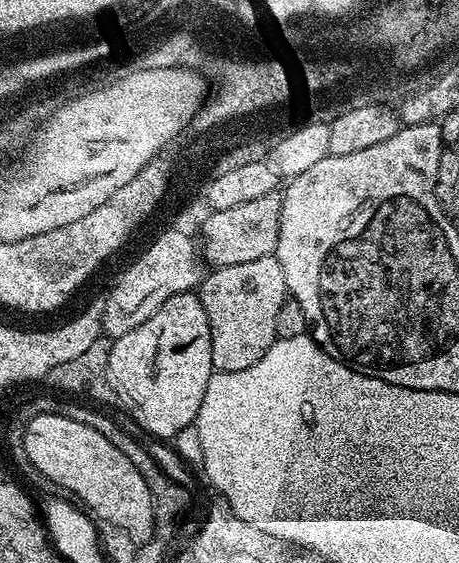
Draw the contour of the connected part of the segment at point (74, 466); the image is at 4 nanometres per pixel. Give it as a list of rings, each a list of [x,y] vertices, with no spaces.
[[[40,415],[28,421],[23,443],[36,469],[49,481],[76,493],[79,504],[91,516],[110,519],[112,525],[126,527],[143,538],[155,537],[154,506],[144,477],[104,433],[63,415]]]

